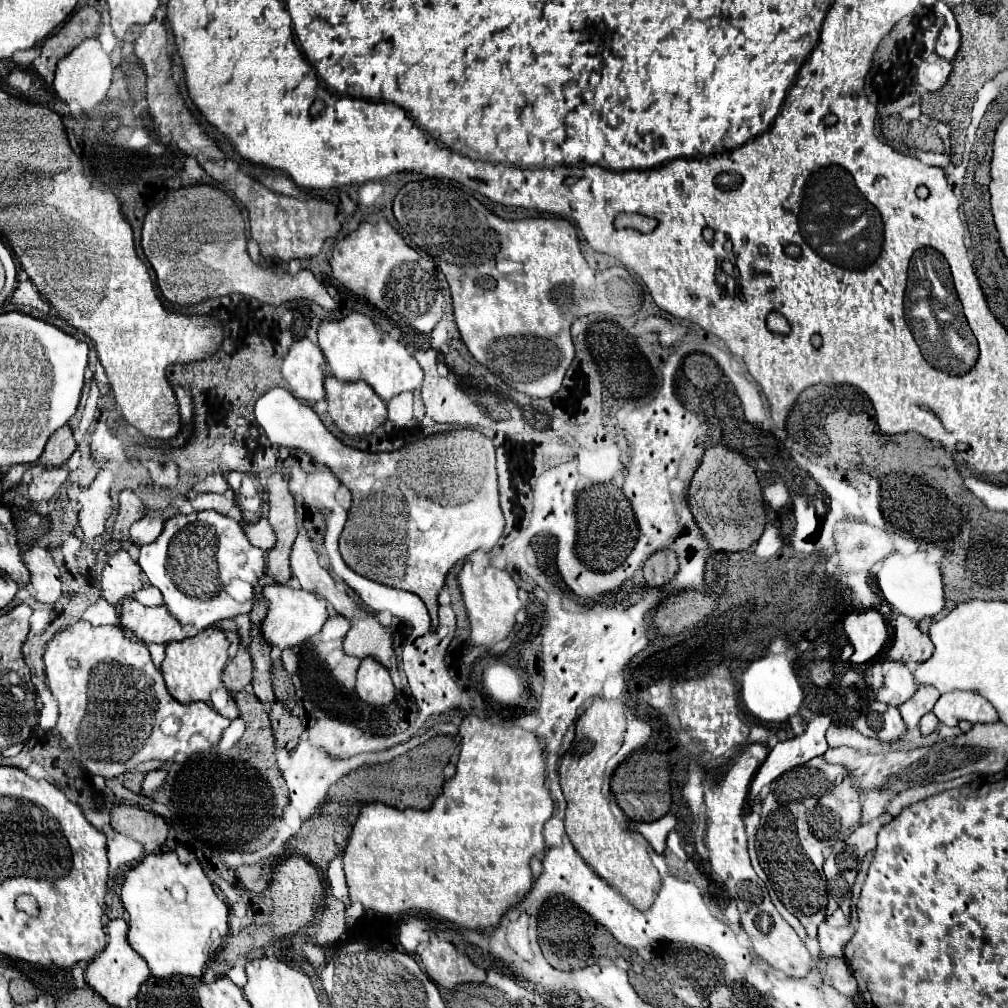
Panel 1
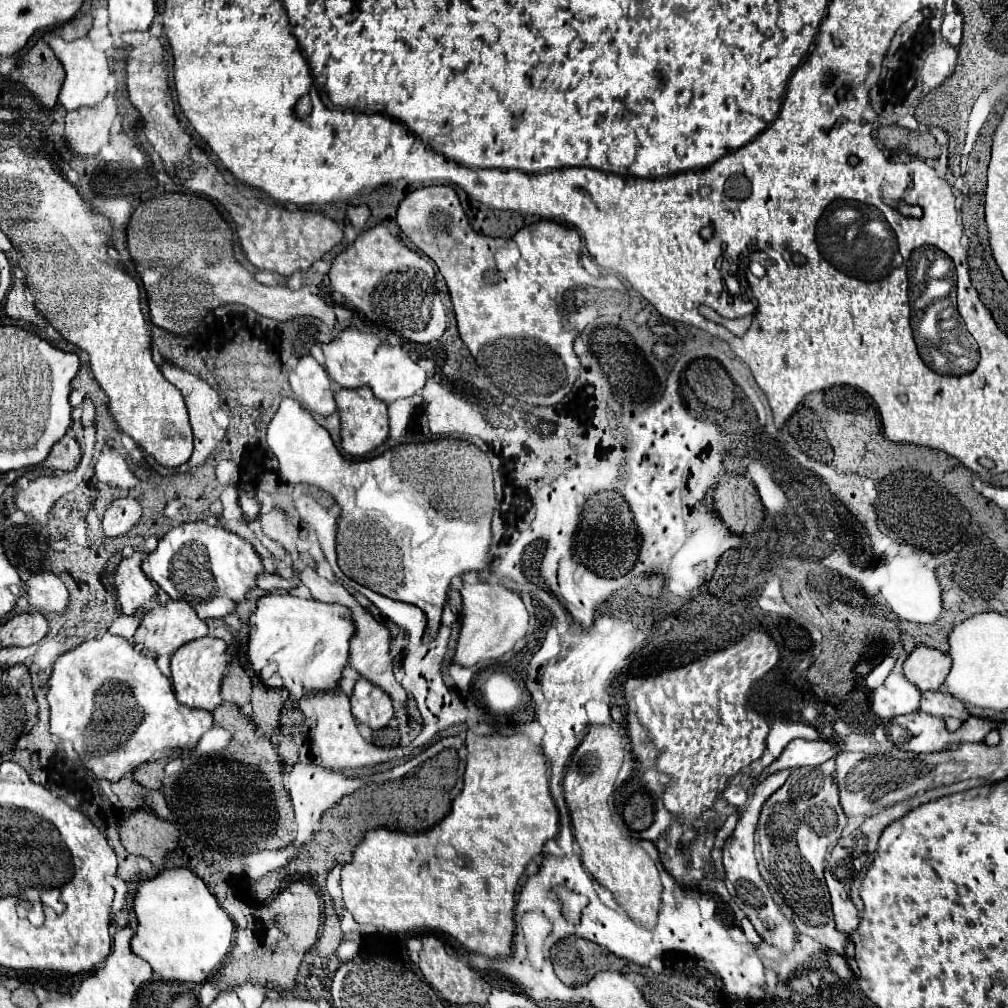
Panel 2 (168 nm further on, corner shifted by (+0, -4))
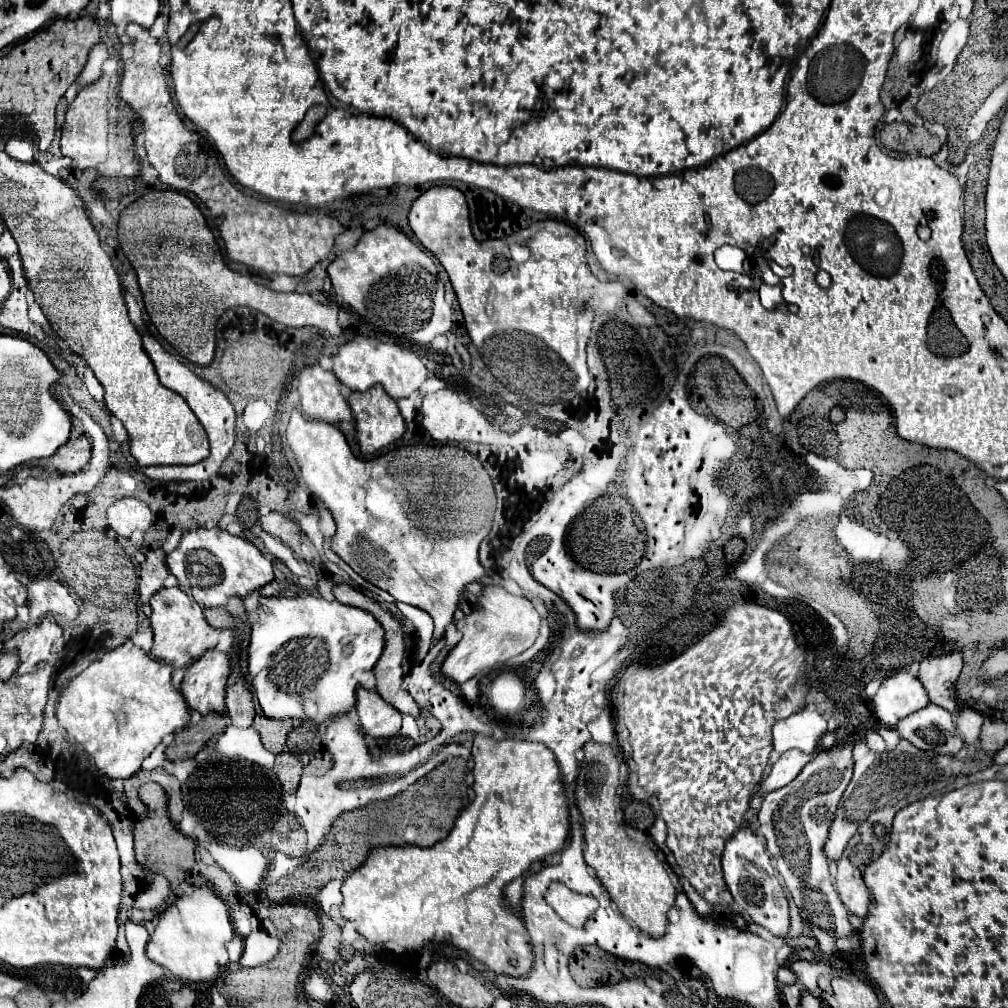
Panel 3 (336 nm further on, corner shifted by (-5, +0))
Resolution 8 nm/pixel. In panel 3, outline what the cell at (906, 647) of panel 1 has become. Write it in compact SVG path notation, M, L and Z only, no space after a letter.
M941 654L941 656L927 656L919 662L917 678L925 686L929 700L951 714L957 714L961 708L957 708L955 698L955 680L961 672L961 654Z

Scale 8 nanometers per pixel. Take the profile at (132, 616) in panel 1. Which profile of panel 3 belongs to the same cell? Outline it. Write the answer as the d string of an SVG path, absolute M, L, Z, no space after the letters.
M163 588L151 598L151 628L153 628L153 648L151 654L171 666L189 666L207 648L217 646L219 628L207 624L201 606L179 588Z

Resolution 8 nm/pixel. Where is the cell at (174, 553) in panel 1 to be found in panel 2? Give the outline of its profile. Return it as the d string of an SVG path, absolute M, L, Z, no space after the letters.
M204 520L190 522L184 528L172 528L164 538L160 538L158 548L144 558L142 568L172 600L186 600L202 620L224 618L226 614L234 612L236 604L246 598L246 592L256 586L256 576L264 572L262 562L250 542Z

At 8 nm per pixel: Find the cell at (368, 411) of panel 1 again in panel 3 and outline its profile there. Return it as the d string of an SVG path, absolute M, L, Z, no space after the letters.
M373 386L365 392L353 392L349 398L349 406L351 406L353 418L355 418L357 442L359 442L359 448L363 454L373 454L403 436L405 420L397 408L397 402L391 396L387 396L381 386Z

